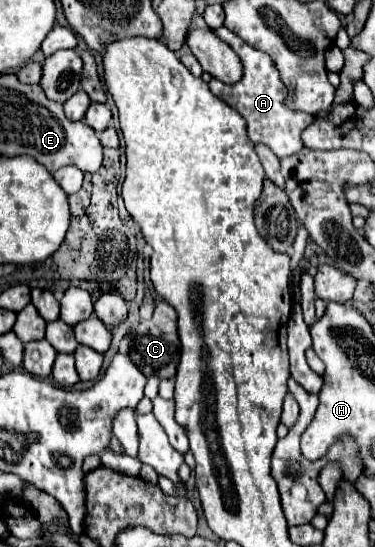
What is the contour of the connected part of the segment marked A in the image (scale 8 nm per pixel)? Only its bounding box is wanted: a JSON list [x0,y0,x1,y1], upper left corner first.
[208,27,315,159]

